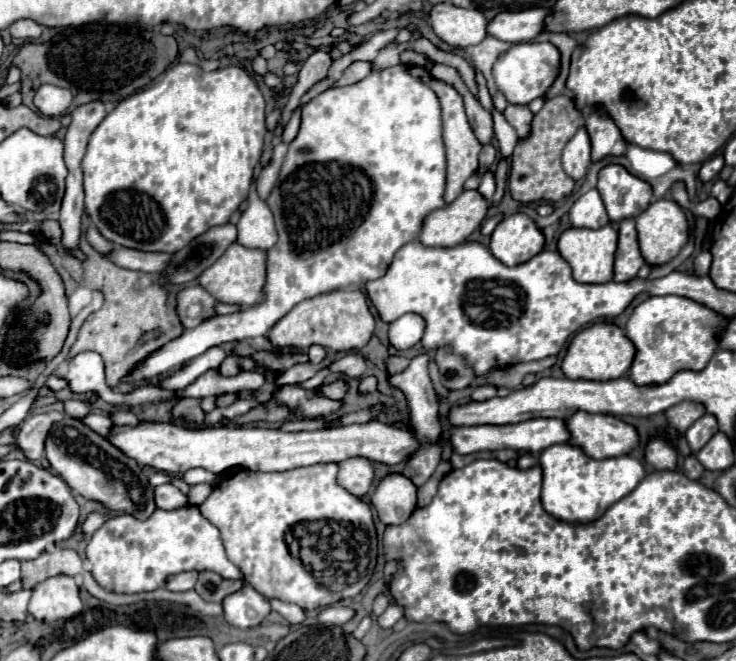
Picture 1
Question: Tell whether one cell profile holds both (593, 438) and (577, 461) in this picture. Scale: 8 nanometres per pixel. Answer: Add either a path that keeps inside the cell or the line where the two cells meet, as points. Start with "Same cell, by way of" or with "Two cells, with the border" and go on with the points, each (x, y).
Two cells, with the border (568, 442), (570, 445), (582, 449), (592, 459), (607, 459), (608, 457), (619, 457), (620, 455), (636, 453)

